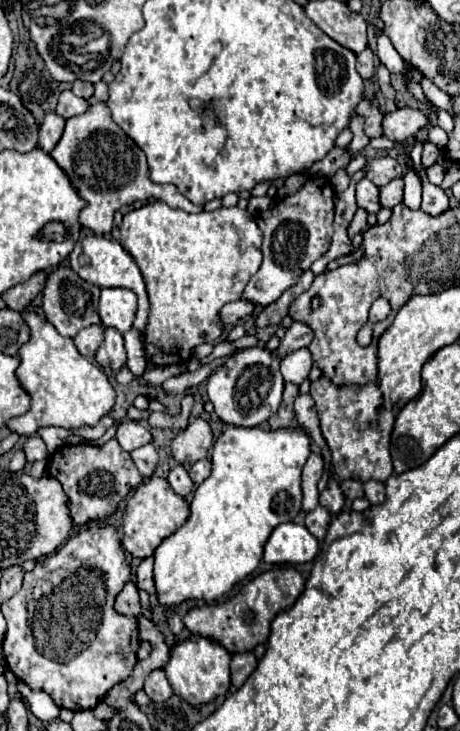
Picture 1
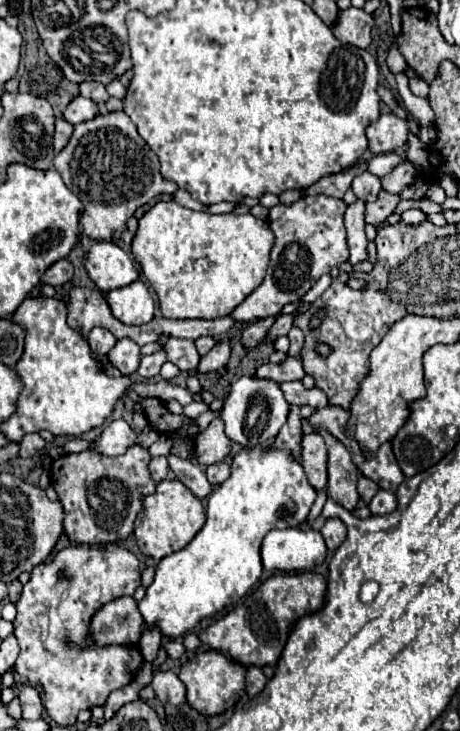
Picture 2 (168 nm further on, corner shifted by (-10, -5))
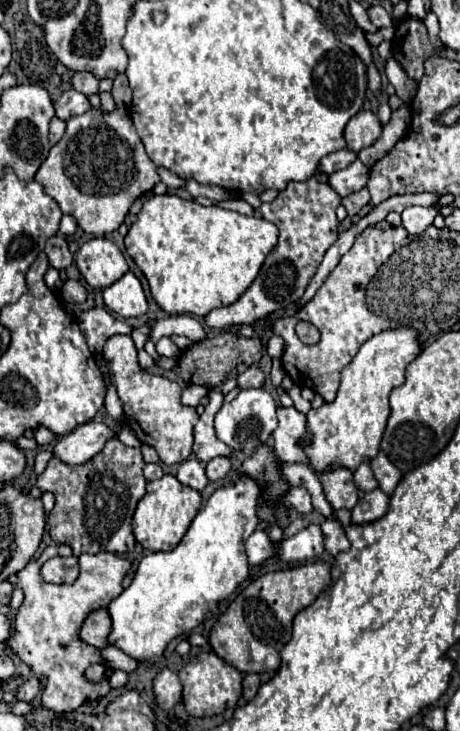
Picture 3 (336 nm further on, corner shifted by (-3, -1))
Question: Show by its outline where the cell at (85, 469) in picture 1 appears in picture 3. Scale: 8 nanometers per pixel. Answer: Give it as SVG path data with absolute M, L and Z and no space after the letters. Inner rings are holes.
M117 437L107 441L105 449L83 465L67 465L53 457L47 469L37 477L37 487L55 495L55 507L47 517L53 541L71 545L73 555L77 557L81 553L93 555L99 551L131 551L135 545L131 521L147 485L143 465L145 461L141 449L127 447Z

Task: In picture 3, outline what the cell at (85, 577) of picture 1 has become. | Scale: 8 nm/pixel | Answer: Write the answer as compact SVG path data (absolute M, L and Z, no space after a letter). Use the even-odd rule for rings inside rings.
M51 545L47 547L39 559L31 559L19 573L19 589L23 591L23 605L15 617L15 637L11 639L11 651L27 665L37 677L45 679L41 703L45 709L53 713L67 713L77 709L89 699L101 699L111 691L109 677L113 669L103 661L99 649L79 641L79 627L83 623L83 611L93 611L99 607L107 607L113 597L119 597L123 591L123 579L131 569L131 563L117 553L97 553L89 555L83 553L79 557L81 573L75 583L71 585L51 585L43 581L39 569L45 561L57 555L71 555L69 545ZM91 665L103 665L105 677L99 683L93 683L85 677L85 671Z

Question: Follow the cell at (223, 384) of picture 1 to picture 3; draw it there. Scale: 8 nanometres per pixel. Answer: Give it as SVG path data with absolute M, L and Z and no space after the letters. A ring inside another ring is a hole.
M243 389L229 405L223 405L215 417L217 437L227 443L231 449L243 451L245 455L253 453L263 445L277 427L277 401L265 389Z

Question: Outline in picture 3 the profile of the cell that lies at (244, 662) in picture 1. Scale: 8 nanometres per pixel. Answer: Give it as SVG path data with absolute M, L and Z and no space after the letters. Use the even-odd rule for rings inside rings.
M245 673L243 675L243 697L247 701L253 699L257 695L257 691L259 691L259 685L261 685L261 681L259 681L257 673Z

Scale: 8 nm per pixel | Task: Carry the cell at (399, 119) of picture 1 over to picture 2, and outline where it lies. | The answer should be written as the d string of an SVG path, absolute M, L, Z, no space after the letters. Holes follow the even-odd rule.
M394 113L380 115L374 125L368 125L366 137L368 137L368 149L370 153L390 153L400 147L404 147L408 135L408 121L396 117Z

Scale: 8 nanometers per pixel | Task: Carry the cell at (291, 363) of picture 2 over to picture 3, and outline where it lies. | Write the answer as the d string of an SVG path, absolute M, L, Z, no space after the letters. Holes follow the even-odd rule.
M251 365L247 367L243 373L239 373L237 377L237 383L241 387L261 387L261 381L265 379L265 373L257 367L257 365Z

